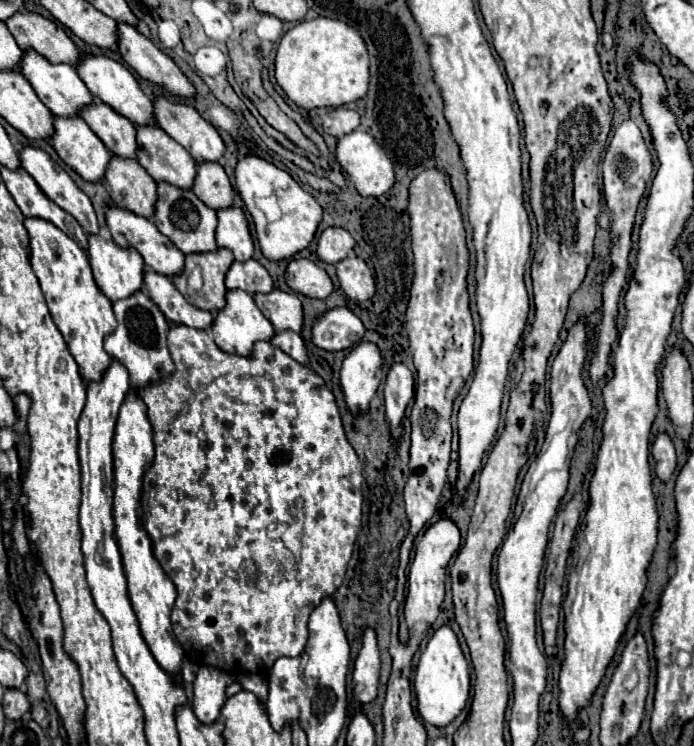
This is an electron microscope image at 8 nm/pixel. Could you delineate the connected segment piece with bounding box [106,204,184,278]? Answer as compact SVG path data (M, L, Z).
M112 204L108 214L106 214L106 222L108 222L108 228L112 232L114 242L120 248L136 248L136 252L140 252L140 256L144 258L146 268L150 268L150 270L154 270L158 274L170 276L170 278L184 272L184 254L176 246L172 246L172 242L164 234L158 232L158 228L154 226L152 220L136 216L136 214L126 212L126 210L120 210L118 206Z

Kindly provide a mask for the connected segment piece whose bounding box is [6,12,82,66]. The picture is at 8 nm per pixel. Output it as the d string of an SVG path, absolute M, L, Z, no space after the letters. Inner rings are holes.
M18 12L6 20L6 26L22 50L36 50L52 64L78 66L82 62L82 52L68 38L64 28L40 14Z

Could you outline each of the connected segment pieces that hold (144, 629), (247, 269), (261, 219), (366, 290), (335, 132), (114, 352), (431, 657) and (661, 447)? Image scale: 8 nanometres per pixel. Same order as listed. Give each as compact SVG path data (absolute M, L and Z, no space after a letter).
M132 392L126 396L118 422L116 422L116 436L114 436L114 524L116 524L116 536L118 536L118 548L122 554L122 564L128 580L128 594L130 604L134 608L134 614L140 624L140 632L154 654L156 662L166 672L180 672L182 668L182 656L184 650L172 636L170 626L170 610L176 598L176 588L170 580L170 576L162 570L158 564L154 552L152 552L152 540L150 536L144 536L144 528L140 522L140 494L142 494L142 478L152 466L154 460L154 444L152 444L152 428L148 424L144 402L140 396L132 396Z
M256 260L234 262L226 274L226 288L244 290L248 294L268 294L274 290L268 270Z
M246 156L236 166L236 190L254 220L258 244L268 260L292 260L314 240L314 234L322 222L322 208L312 194L302 190L292 180L288 172L258 156Z
M348 256L340 260L336 264L336 274L340 280L340 288L346 292L348 298L364 302L374 296L374 276L362 258Z
M334 108L322 114L322 128L334 138L340 138L344 134L350 134L360 126L360 116L354 110L346 108Z
M140 290L130 298L118 300L114 304L114 314L118 320L118 328L114 334L106 336L104 350L118 360L130 374L130 390L142 392L146 386L158 384L162 378L174 374L174 362L168 352L168 320L160 312L160 308Z
M442 626L436 630L436 634L430 638L426 650L420 656L416 678L414 678L414 690L418 698L418 712L422 720L436 728L446 728L466 706L466 700L470 696L470 674L468 674L468 662L460 650L460 644L454 636L454 632L448 626Z
M658 434L654 444L652 444L652 456L656 460L656 476L662 482L668 482L670 476L676 470L676 452L674 452L674 444L666 434Z

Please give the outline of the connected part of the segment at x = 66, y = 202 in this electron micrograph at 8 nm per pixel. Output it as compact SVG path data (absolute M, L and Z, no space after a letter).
M24 148L22 154L20 154L20 162L22 162L22 168L36 180L36 184L40 186L40 190L54 202L58 204L60 208L64 208L68 214L72 214L80 226L84 228L86 234L98 234L98 218L96 218L96 212L92 208L92 202L90 198L72 182L72 178L66 174L64 168L60 168L56 162L52 162L52 158L40 150L40 148Z

